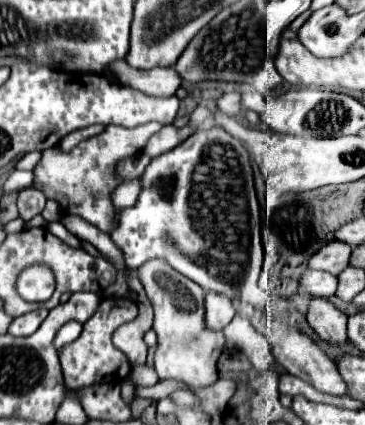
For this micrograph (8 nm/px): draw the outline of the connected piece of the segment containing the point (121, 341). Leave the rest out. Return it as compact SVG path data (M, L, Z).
M129 277L127 283L129 283L129 289L135 291L139 297L139 317L133 319L131 323L117 327L117 331L113 333L113 345L117 349L121 349L127 355L127 359L131 361L131 367L135 367L135 365L145 363L145 359L147 359L147 345L143 341L143 335L153 325L153 307L137 277Z

